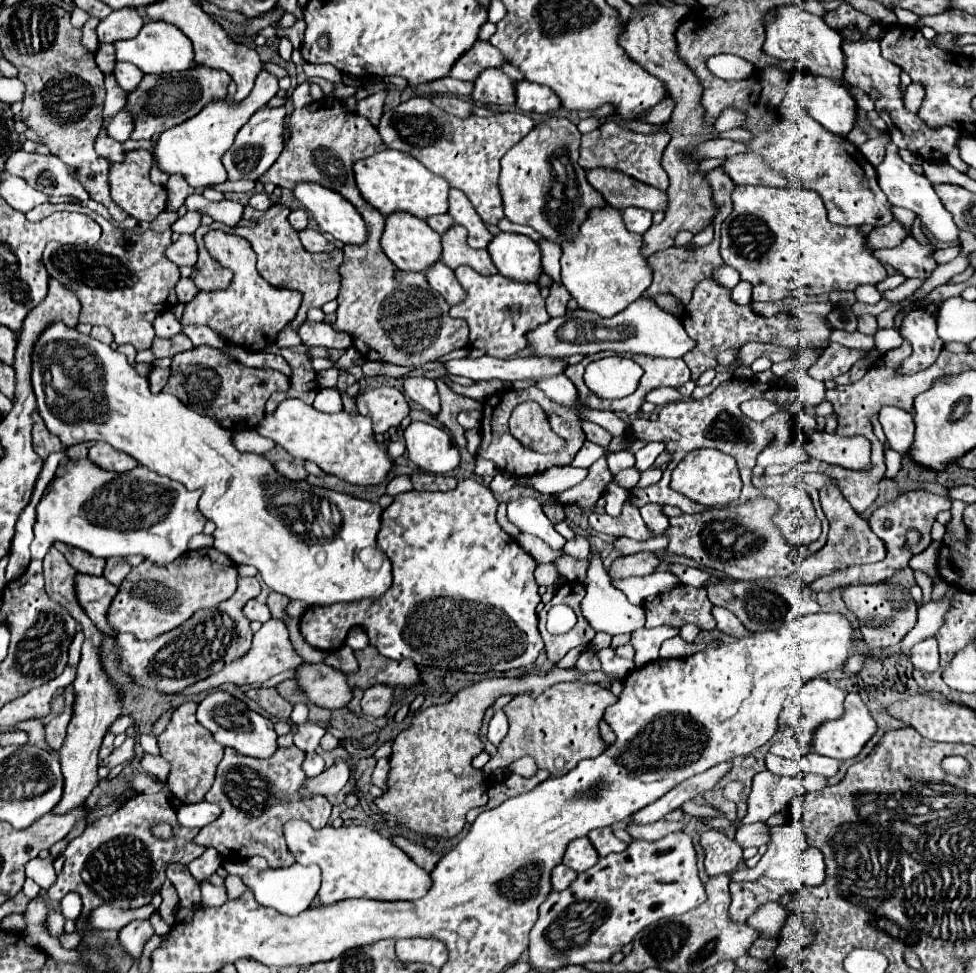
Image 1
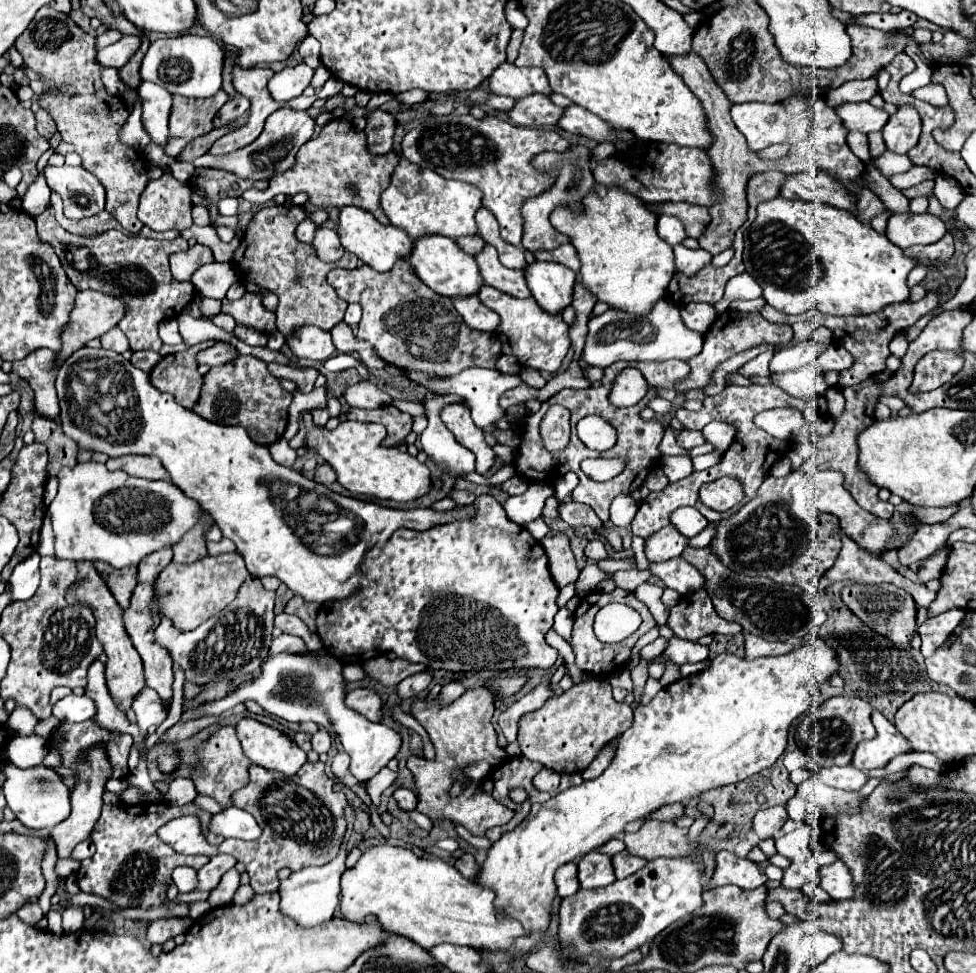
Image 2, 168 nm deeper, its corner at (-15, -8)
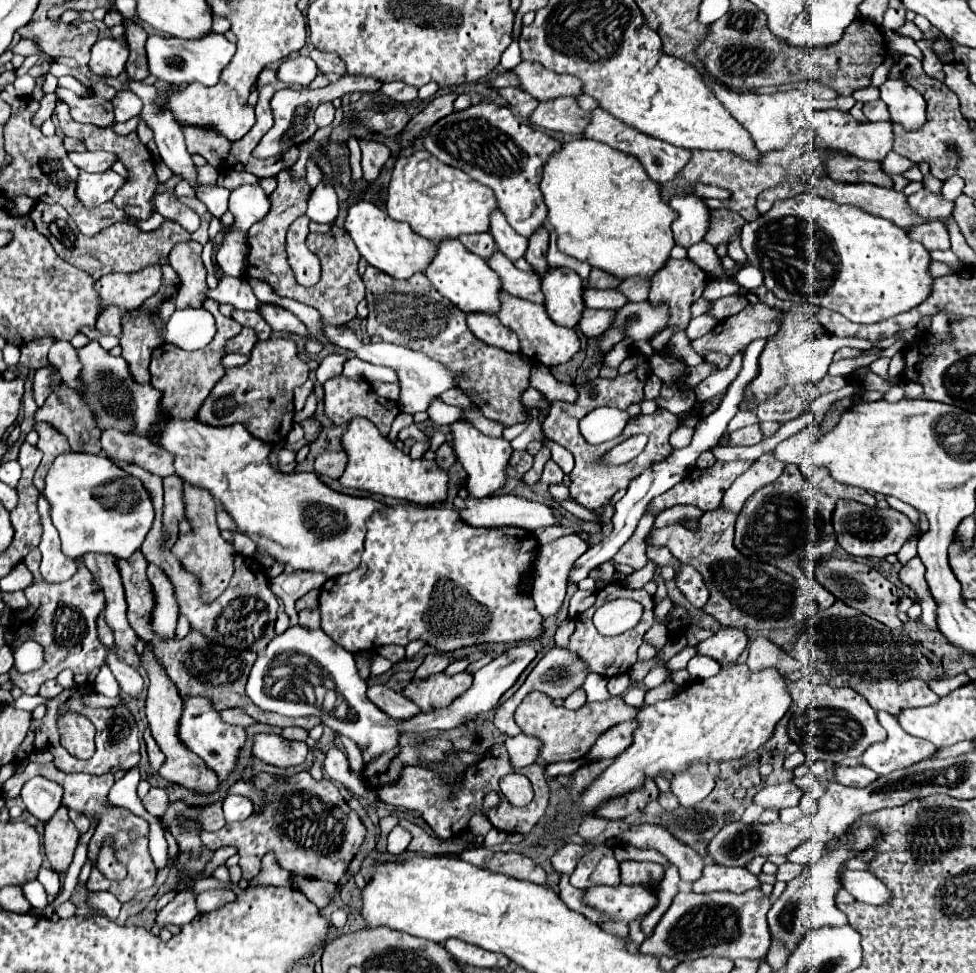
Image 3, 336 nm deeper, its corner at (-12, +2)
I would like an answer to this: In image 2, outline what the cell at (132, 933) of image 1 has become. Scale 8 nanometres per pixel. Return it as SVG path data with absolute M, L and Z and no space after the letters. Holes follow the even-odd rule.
M183 917L183 919L163 919L163 921L153 921L149 925L149 931L147 931L147 939L151 943L159 943L163 945L165 941L173 939L177 933L185 933L189 927L193 925L193 919L191 917Z

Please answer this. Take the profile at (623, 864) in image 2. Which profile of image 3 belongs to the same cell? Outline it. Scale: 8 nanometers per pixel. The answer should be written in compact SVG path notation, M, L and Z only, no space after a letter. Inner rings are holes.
M622 861L620 863L620 879L622 883L644 883L648 879L660 879L664 875L664 867L652 861Z

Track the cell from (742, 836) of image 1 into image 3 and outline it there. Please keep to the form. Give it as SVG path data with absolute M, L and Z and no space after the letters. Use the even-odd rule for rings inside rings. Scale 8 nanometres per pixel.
M780 783L780 785L770 785L770 787L764 787L762 791L758 791L754 797L754 803L762 805L764 809L780 811L780 809L798 805L800 795L802 795L802 791L794 783Z

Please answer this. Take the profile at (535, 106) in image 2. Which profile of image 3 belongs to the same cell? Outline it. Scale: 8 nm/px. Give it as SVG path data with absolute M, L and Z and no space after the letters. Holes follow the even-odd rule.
M556 97L540 101L530 115L532 125L564 133L582 133L586 121L588 121L588 111L582 111L576 105L574 97Z

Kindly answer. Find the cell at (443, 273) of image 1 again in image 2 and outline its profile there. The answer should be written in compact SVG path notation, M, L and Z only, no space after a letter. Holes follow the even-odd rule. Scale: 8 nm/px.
M465 297L465 299L455 299L455 309L463 317L469 329L475 331L485 331L485 333L497 333L499 327L499 315L495 311L487 309L479 297Z

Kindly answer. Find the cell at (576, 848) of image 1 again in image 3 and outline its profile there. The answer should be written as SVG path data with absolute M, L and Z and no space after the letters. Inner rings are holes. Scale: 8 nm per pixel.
M608 845L594 847L584 853L578 861L570 883L578 889L588 889L592 885L616 885L620 883L618 861Z

